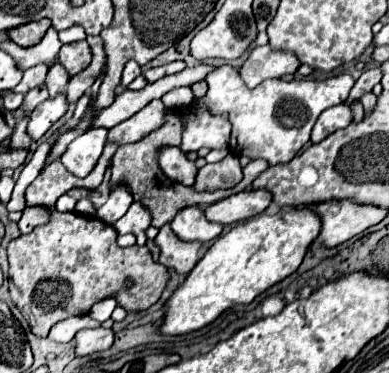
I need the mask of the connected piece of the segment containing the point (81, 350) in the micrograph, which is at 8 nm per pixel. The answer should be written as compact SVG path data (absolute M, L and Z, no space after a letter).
M104 328L80 330L74 340L76 340L76 356L86 356L86 354L92 354L92 352L108 350L114 342L114 332L104 330Z

